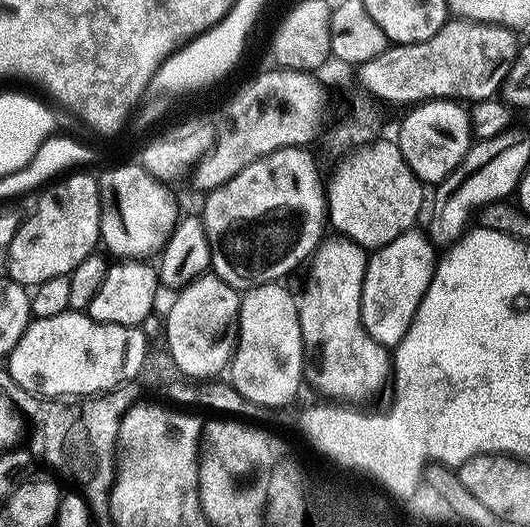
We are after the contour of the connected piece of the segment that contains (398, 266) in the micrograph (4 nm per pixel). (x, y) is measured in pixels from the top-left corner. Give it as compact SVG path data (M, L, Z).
M418 229L405 231L393 241L382 244L378 248L379 252L368 258L360 293L360 317L363 320L364 329L369 333L369 337L373 341L377 341L382 347L392 349L405 337L409 325L415 320L419 303L429 289L431 278L435 276L436 244L424 232L423 235Z

